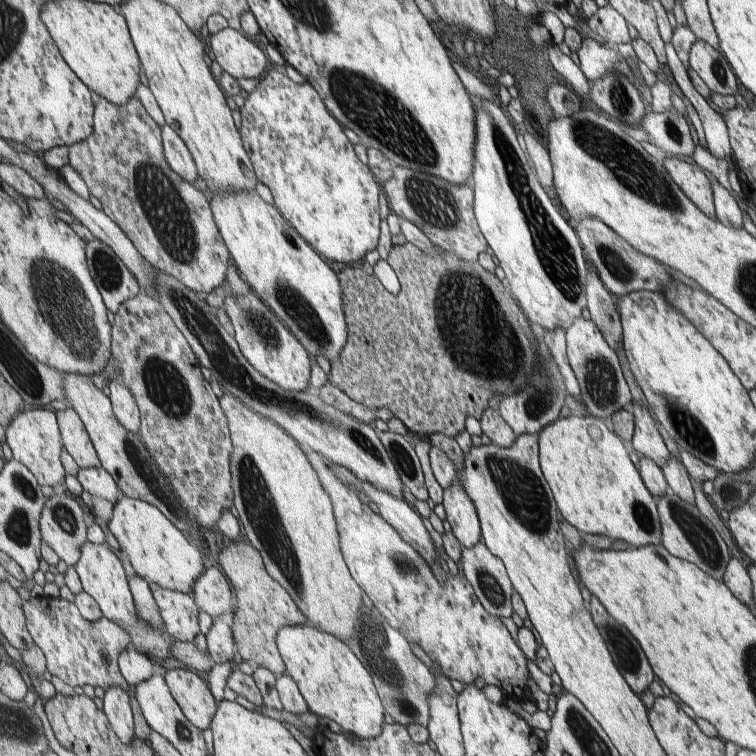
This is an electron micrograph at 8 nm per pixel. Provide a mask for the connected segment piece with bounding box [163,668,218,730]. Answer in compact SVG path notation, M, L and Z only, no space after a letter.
M185 668L170 669L163 674L187 718L201 730L209 728L218 713L218 706L207 682Z

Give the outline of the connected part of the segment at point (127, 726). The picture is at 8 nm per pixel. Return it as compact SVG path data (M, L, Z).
M115 685L105 690L105 697L103 698L103 709L110 718L118 737L127 746L133 745L135 740L135 720L133 720L131 694L132 692Z

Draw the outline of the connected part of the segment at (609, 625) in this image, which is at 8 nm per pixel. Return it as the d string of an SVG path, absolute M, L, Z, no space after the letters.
M591 594L590 611L599 630L606 637L611 654L618 663L619 670L631 685L631 688L641 695L655 680L654 667L651 666L647 653L640 642L625 628L620 621L609 614L606 606L599 598Z

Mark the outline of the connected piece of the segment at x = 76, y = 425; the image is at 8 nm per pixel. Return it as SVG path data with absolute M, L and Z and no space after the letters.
M71 406L56 411L60 429L62 430L62 441L73 458L79 463L81 469L98 468L102 466L98 450L95 448L93 439L79 416L79 413Z

